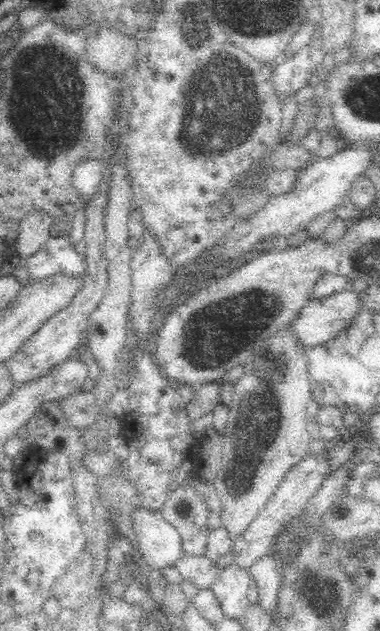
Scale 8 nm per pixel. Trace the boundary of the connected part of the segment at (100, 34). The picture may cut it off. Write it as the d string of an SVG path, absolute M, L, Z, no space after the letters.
M94 20L82 23L85 35L85 56L96 71L123 75L135 65L136 43L121 33L94 27Z

